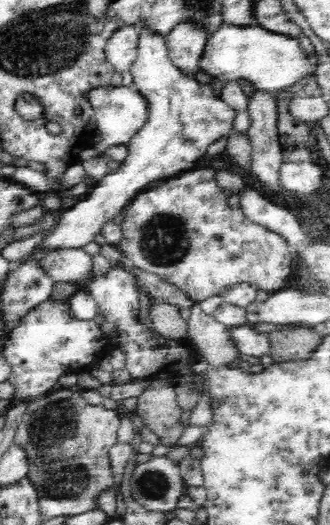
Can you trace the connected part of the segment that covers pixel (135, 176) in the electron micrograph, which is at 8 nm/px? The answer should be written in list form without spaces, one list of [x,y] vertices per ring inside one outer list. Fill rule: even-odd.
[[[144,28],[139,32],[137,60],[131,65],[133,84],[147,101],[146,124],[132,136],[127,157],[118,170],[110,171],[99,183],[83,190],[83,197],[73,197],[58,213],[56,226],[41,241],[45,248],[82,248],[100,234],[102,226],[124,210],[137,194],[157,187],[162,181],[194,169],[210,144],[222,136],[230,137],[236,111],[215,96],[212,84],[204,85],[184,77],[170,61],[166,38]]]

